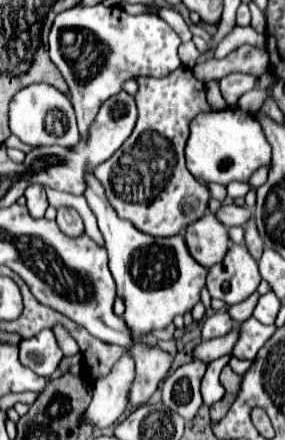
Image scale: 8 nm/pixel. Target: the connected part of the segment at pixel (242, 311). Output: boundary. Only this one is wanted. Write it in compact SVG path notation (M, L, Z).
M251 295L251 297L249 297L249 299L245 299L243 303L233 305L233 307L229 309L229 315L233 317L233 321L235 321L235 323L239 323L239 321L243 321L243 319L251 317L251 315L253 315L253 309L255 309L255 305L257 305L257 299L259 299L259 297Z

